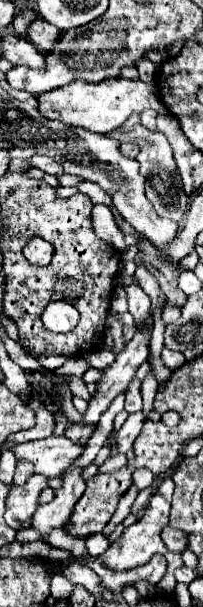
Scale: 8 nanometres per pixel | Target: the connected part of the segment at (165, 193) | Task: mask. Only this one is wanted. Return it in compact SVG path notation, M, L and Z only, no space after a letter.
M135 125L129 131L129 135L117 135L117 133L109 133L109 135L115 137L117 141L133 141L141 147L141 153L137 155L137 161L141 163L143 177L147 179L147 191L145 191L147 199L153 203L153 207L159 215L179 221L183 217L185 209L187 209L187 197L183 195L181 183L179 183L179 173L177 173L175 159L173 159L173 151L171 151L171 145L167 141L167 137L161 131L151 131L143 125Z

